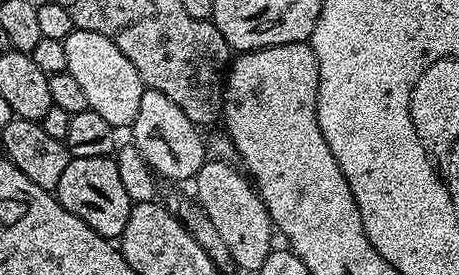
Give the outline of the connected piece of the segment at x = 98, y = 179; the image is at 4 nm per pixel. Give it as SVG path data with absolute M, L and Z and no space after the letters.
M112 157L70 158L67 169L55 191L58 204L67 212L79 216L99 236L110 240L120 239L123 228L127 228L127 216L131 205L127 192L119 177L119 168Z

